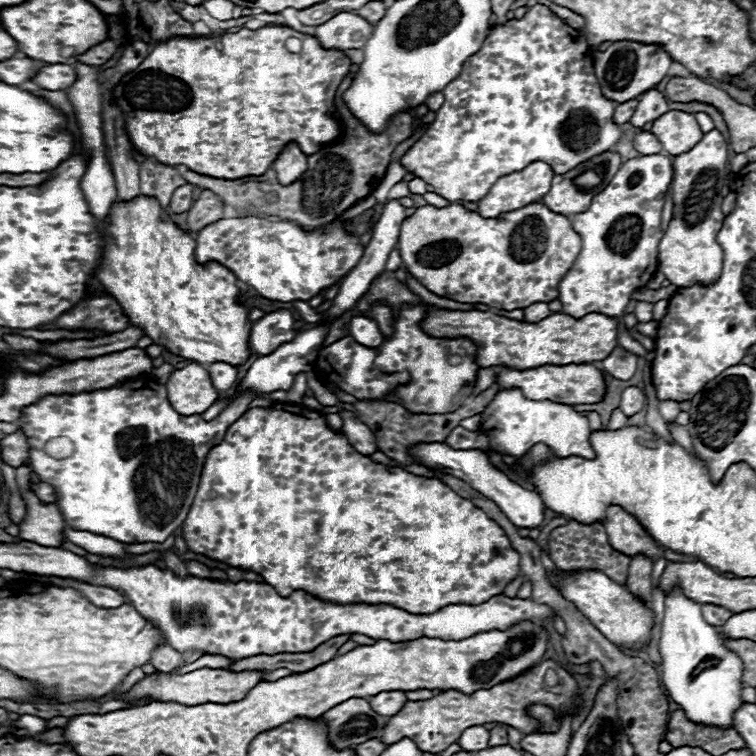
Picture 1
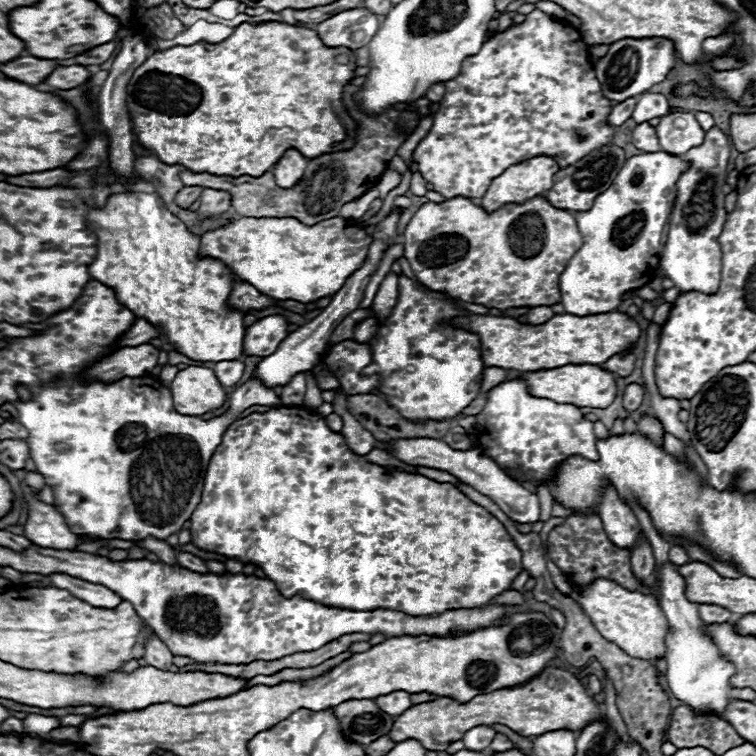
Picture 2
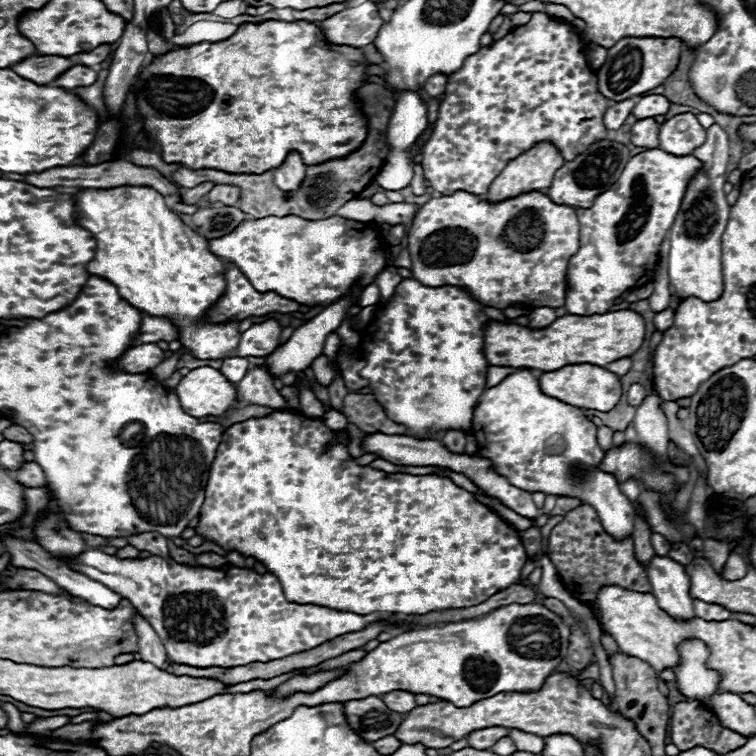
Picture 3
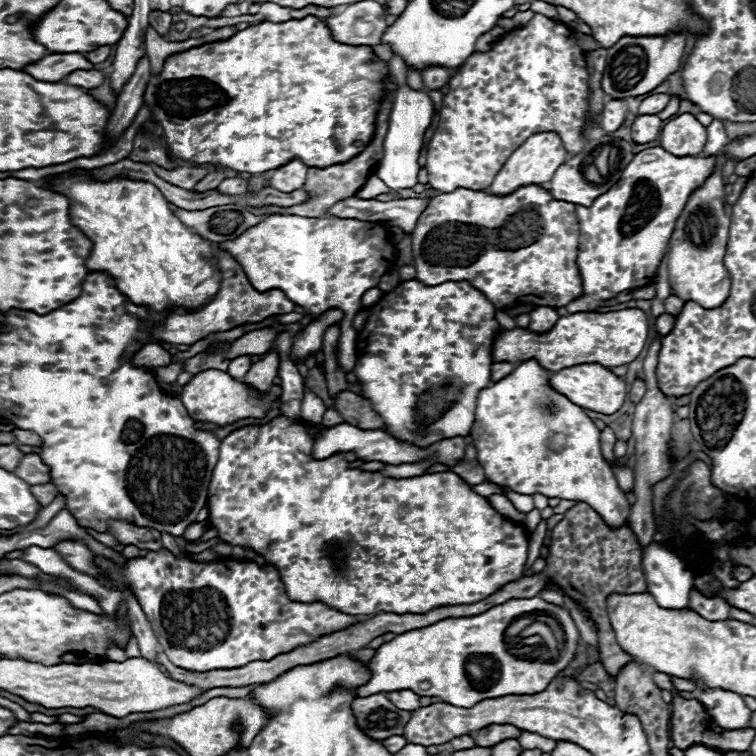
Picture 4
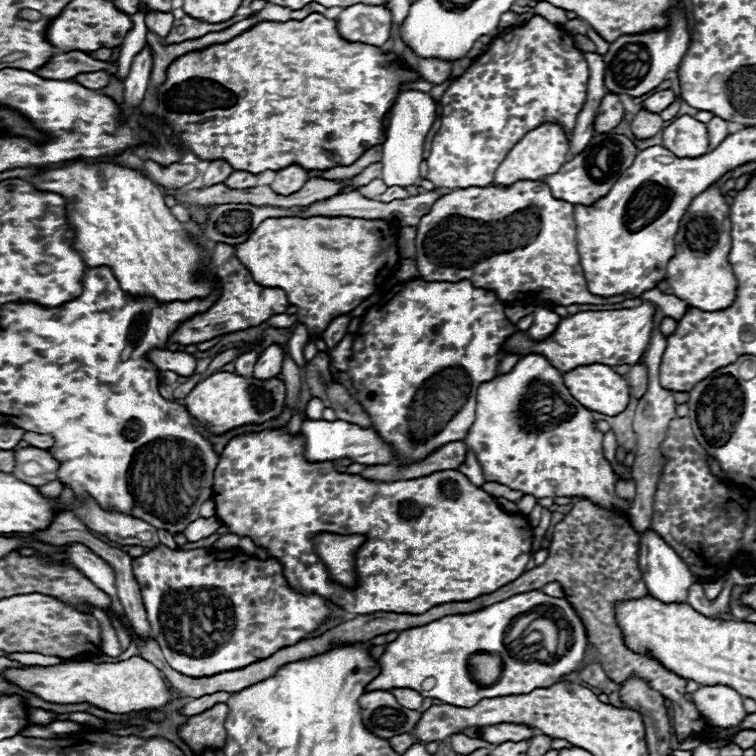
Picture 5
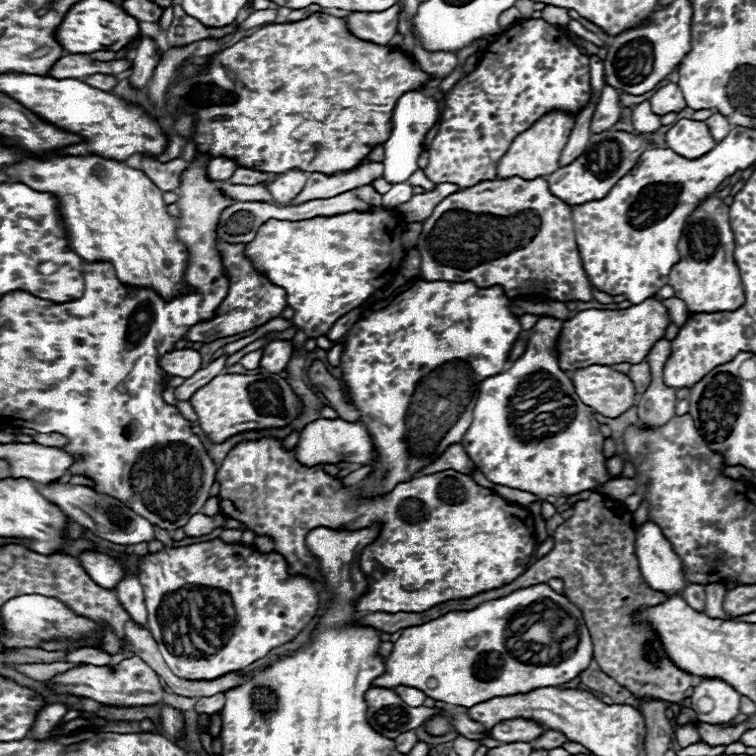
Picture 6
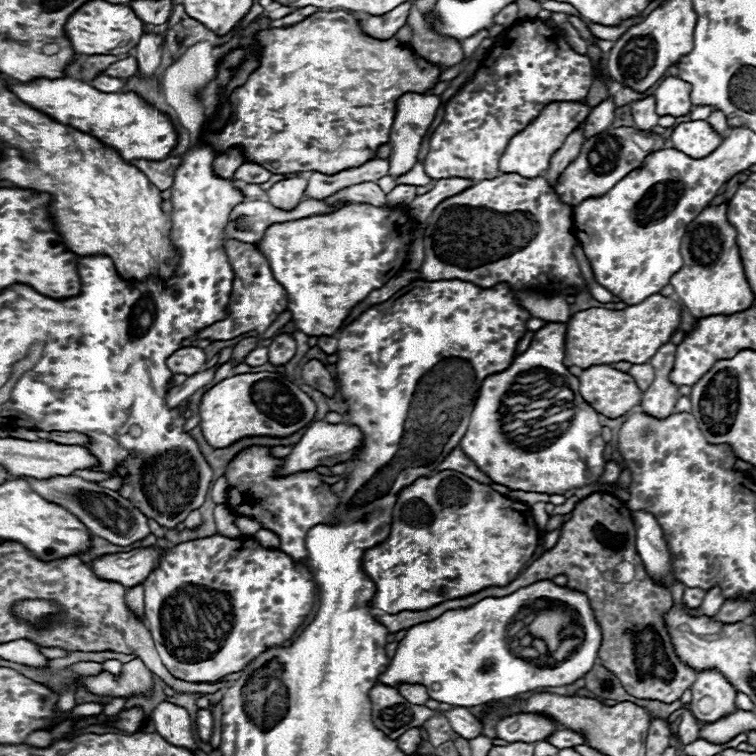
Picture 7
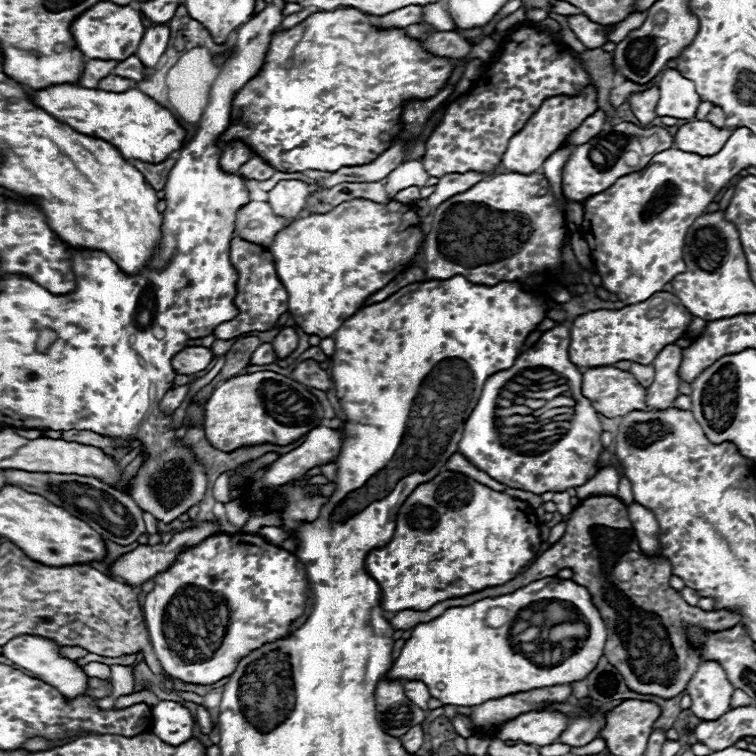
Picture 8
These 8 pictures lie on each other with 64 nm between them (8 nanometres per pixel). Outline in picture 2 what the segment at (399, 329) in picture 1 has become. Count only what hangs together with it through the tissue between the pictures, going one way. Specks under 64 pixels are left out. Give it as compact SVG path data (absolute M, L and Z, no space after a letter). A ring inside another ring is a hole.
M403 274L398 276L398 302L392 310L392 316L384 322L384 324L378 324L380 330L378 330L378 336L376 340L372 340L368 346L372 348L372 364L368 368L364 368L364 374L378 374L380 376L380 394L384 396L384 400L388 400L392 406L400 408L400 414L402 416L408 416L410 420L442 420L442 418L456 418L476 396L478 396L478 390L480 390L480 382L482 382L482 370L484 370L484 364L480 360L480 340L476 334L472 332L466 332L466 330L452 330L452 328L444 328L440 322L444 318L452 318L452 316L458 316L458 314L466 314L464 310L458 310L458 308L452 308L452 300L444 294L438 294L438 292L432 292L432 290L420 290L416 282L412 282L410 278Z

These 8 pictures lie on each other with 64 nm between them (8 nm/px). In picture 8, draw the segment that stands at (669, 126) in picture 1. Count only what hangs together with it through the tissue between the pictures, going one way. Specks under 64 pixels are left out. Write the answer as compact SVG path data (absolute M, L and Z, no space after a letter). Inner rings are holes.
M692 120L678 128L674 134L674 146L684 152L712 156L724 146L730 134L730 128L716 128L708 120Z

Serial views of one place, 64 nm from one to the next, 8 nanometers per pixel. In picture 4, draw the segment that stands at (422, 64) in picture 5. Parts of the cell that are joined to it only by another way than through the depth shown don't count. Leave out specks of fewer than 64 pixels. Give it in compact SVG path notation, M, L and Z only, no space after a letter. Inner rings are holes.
M426 68L422 72L422 78L428 90L442 90L450 80L450 72L446 68Z

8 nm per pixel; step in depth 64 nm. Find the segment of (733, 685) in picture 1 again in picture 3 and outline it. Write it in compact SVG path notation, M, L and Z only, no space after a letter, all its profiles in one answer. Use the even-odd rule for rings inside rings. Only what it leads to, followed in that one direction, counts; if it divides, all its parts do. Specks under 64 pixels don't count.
M654 556L648 572L648 582L658 606L668 612L674 620L692 620L694 602L690 598L690 578L684 566L668 556ZM692 638L680 642L676 650L680 654L680 664L678 668L674 668L678 692L690 700L710 706L710 698L722 692L722 674L706 666L710 658L710 648L702 640Z

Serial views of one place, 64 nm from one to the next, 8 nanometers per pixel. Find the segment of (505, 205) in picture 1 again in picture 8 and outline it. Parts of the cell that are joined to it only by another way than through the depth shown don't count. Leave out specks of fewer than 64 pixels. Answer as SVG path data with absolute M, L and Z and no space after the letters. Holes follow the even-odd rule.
M590 84L588 88L584 88L584 92L580 96L554 96L548 98L540 110L528 120L528 124L510 138L508 148L502 156L500 166L508 172L518 172L518 174L534 174L542 168L542 164L546 162L546 158L560 148L560 144L568 138L570 132L574 132L592 112L596 112L598 104L596 104L596 92L594 86Z

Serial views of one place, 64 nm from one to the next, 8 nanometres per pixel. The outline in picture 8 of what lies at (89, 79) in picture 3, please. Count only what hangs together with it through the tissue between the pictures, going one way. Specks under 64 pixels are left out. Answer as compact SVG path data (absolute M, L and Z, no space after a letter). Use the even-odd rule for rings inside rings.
M106 76L98 82L98 90L106 90L106 92L126 92L130 90L130 86L134 86L132 80L124 80L120 76Z

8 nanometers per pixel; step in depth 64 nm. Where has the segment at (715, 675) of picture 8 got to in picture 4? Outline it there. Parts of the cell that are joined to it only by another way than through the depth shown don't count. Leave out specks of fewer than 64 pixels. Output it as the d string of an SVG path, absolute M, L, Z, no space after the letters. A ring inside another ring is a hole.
M714 688L708 692L700 692L698 700L712 712L712 718L720 728L728 730L744 730L750 728L752 710L744 704L742 696L736 692L728 692L722 688Z

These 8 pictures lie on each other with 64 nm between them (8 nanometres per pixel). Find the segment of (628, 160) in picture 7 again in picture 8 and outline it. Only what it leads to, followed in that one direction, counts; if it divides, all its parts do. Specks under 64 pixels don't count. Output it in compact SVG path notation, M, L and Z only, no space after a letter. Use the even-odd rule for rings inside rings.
M630 122L606 126L590 142L580 144L576 148L576 152L570 156L568 164L564 166L562 194L568 202L582 202L588 196L594 196L594 194L608 190L620 176L642 170L656 152L668 150L672 146L674 146L674 136L670 136L664 128L658 128L658 126L640 128L640 126L630 124ZM632 152L638 154L638 166L632 166Z

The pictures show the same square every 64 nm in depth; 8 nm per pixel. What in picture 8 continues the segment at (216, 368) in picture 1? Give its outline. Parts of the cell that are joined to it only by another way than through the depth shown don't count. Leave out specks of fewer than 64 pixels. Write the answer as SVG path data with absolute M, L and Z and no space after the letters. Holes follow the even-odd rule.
M260 344L250 358L250 364L258 364L258 366L260 364L272 364L272 362L276 362L276 354L272 350L272 344Z

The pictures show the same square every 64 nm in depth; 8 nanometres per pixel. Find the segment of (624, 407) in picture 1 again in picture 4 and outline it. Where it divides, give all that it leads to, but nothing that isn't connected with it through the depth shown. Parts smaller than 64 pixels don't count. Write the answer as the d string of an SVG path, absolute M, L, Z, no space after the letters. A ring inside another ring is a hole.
M634 380L632 386L630 386L630 392L628 392L628 398L630 398L634 404L638 404L638 402L642 400L644 392L646 392L646 384L644 384L642 380Z

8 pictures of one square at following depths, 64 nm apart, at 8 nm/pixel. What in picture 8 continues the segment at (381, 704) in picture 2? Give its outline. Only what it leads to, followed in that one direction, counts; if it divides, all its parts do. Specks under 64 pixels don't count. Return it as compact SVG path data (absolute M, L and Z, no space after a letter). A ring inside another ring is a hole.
M404 680L402 682L402 688L404 688L404 694L420 708L428 710L428 700L430 700L430 692L428 692L428 686L418 682L418 680Z

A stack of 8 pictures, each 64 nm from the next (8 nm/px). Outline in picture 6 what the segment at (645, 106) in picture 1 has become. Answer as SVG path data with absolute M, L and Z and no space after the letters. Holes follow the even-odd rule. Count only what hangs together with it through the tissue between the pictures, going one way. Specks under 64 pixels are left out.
M672 82L662 86L648 102L652 106L652 112L656 112L660 116L666 112L680 112L686 106L678 84L672 84Z

